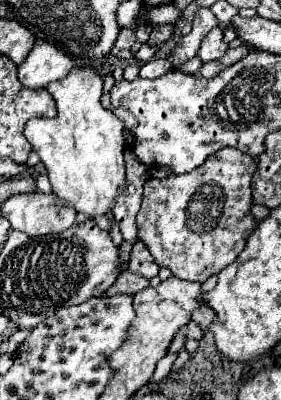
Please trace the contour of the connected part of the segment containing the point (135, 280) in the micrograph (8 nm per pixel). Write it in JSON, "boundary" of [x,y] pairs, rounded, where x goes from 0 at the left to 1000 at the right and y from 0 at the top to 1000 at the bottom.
{"boundary":[[[441,678],[441,683],[427,683],[420,688],[420,698],[406,703],[406,713],[377,728],[377,738],[413,738],[413,733],[456,733],[456,738],[484,738],[491,728],[505,728],[505,723],[520,723],[534,708],[527,708],[527,698],[512,698],[512,693],[498,693],[498,688],[477,688],[477,683],[463,683],[463,678]]]}

